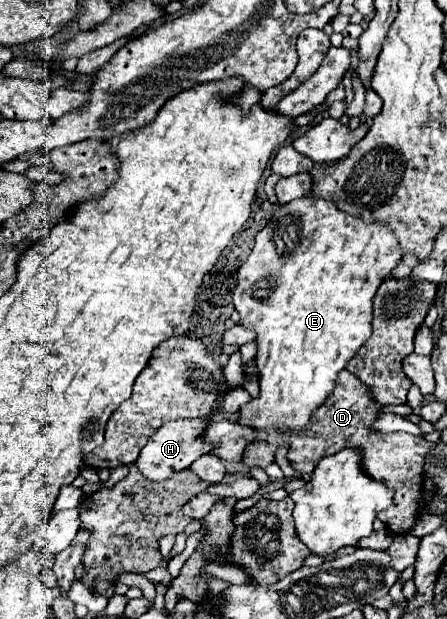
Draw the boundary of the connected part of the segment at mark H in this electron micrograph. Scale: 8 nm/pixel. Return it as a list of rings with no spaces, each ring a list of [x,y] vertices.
[[[173,420],[163,424],[151,438],[149,442],[143,446],[139,458],[133,462],[137,466],[137,470],[153,482],[161,482],[161,480],[169,480],[169,476],[173,476],[175,472],[181,472],[185,468],[191,466],[191,462],[195,462],[199,456],[203,456],[205,452],[209,452],[213,446],[203,444],[197,440],[199,434],[205,432],[205,422],[203,420]]]

